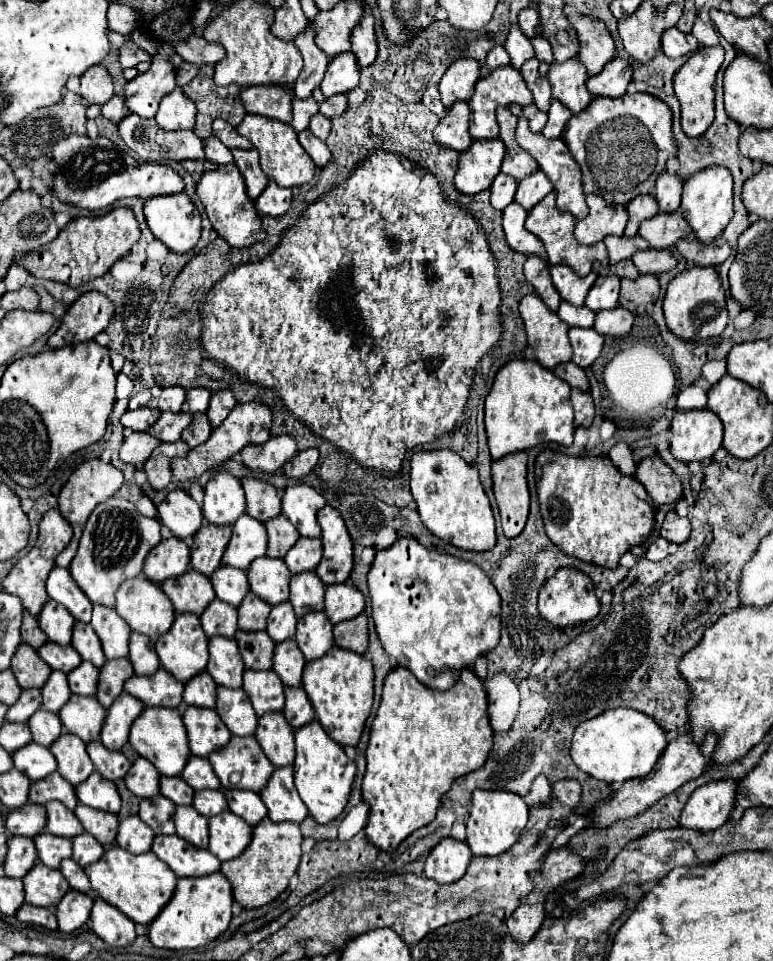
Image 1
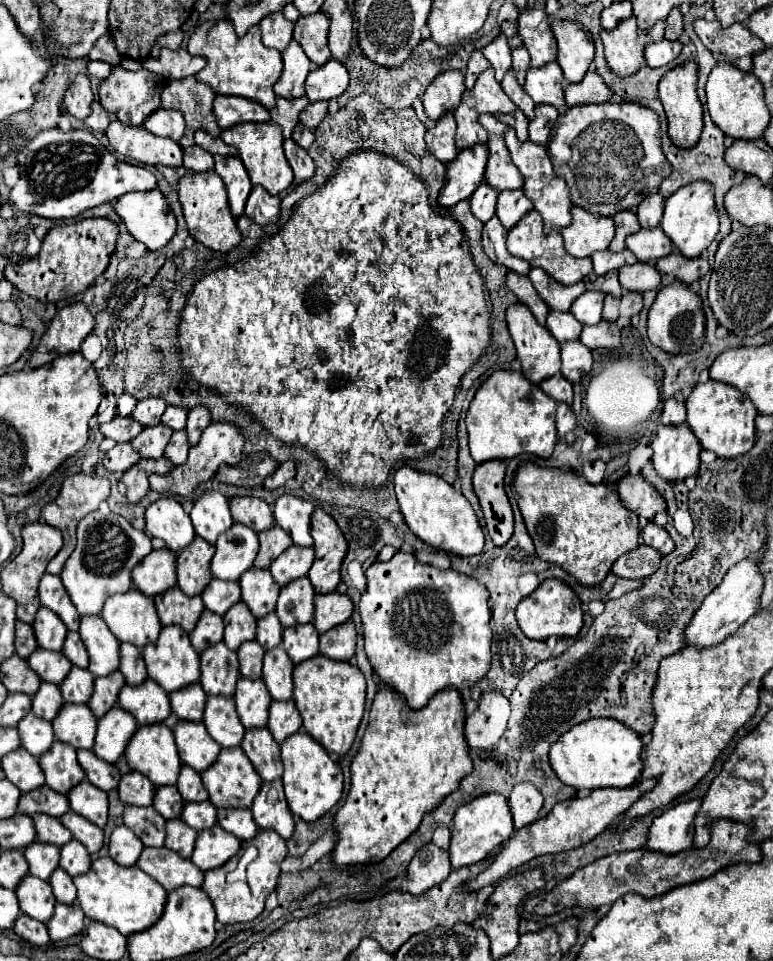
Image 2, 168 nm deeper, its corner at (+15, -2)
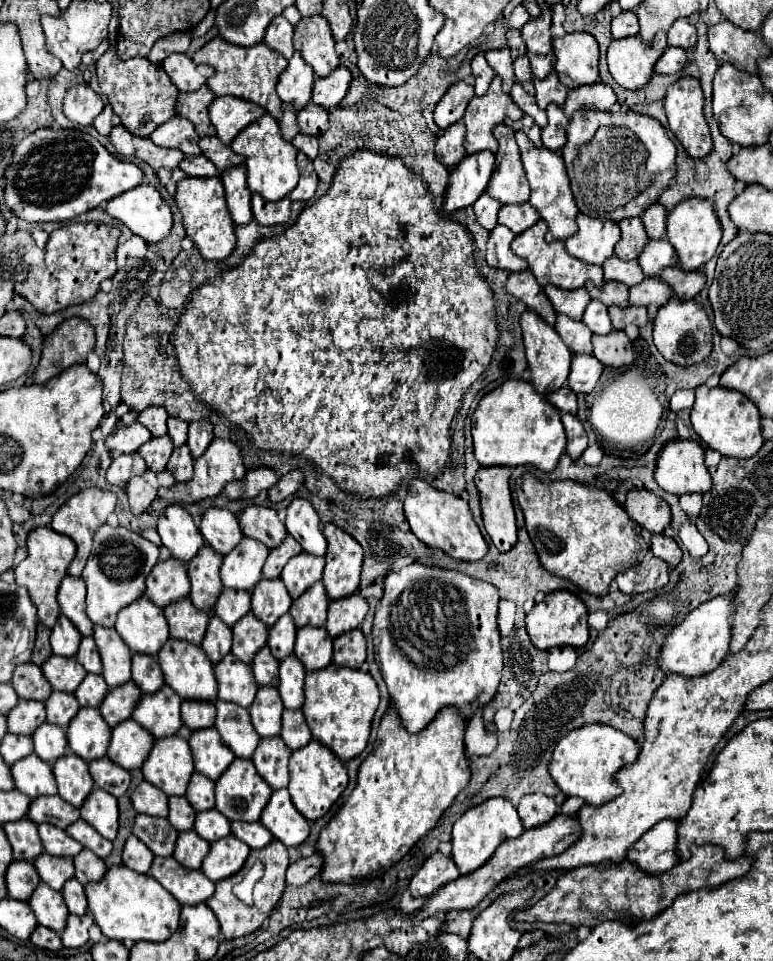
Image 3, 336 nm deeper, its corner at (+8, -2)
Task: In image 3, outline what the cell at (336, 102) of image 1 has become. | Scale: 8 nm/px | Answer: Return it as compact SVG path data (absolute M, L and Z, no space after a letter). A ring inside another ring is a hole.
M305 105L303 111L299 111L297 115L297 125L299 131L305 135L315 135L319 137L321 133L325 133L325 129L329 127L329 119L327 119L327 111L321 109L319 105Z

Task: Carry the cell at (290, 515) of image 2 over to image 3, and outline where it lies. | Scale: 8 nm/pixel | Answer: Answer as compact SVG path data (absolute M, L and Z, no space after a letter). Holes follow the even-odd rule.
M295 497L289 503L285 529L291 537L295 537L295 541L299 541L303 551L311 555L321 555L321 557L325 555L327 541L325 541L325 535L321 533L321 521L317 511L307 499Z

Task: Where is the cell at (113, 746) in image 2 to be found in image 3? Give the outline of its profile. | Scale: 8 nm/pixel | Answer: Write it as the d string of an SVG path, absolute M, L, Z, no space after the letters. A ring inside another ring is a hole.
M127 719L113 729L107 757L119 767L133 771L145 763L153 743L155 739L147 733L147 729L143 729L137 721Z

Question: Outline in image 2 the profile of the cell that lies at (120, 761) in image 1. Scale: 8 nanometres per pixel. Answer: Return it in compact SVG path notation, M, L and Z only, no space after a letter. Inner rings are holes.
M80 749L78 751L78 763L86 773L86 779L96 785L102 791L110 791L114 787L118 787L120 781L120 773L116 769L116 765L102 761L100 757L96 757L92 751Z

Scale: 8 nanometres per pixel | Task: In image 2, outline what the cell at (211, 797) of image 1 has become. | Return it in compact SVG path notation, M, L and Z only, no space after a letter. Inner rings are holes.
M210 801L202 803L186 803L184 811L180 815L186 825L190 825L196 831L208 829L216 823L216 807Z

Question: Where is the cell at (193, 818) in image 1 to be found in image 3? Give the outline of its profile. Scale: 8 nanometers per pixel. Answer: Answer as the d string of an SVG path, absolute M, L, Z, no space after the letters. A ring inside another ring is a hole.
M193 829L179 833L173 857L187 869L201 869L205 855L209 853L209 843L203 841Z

